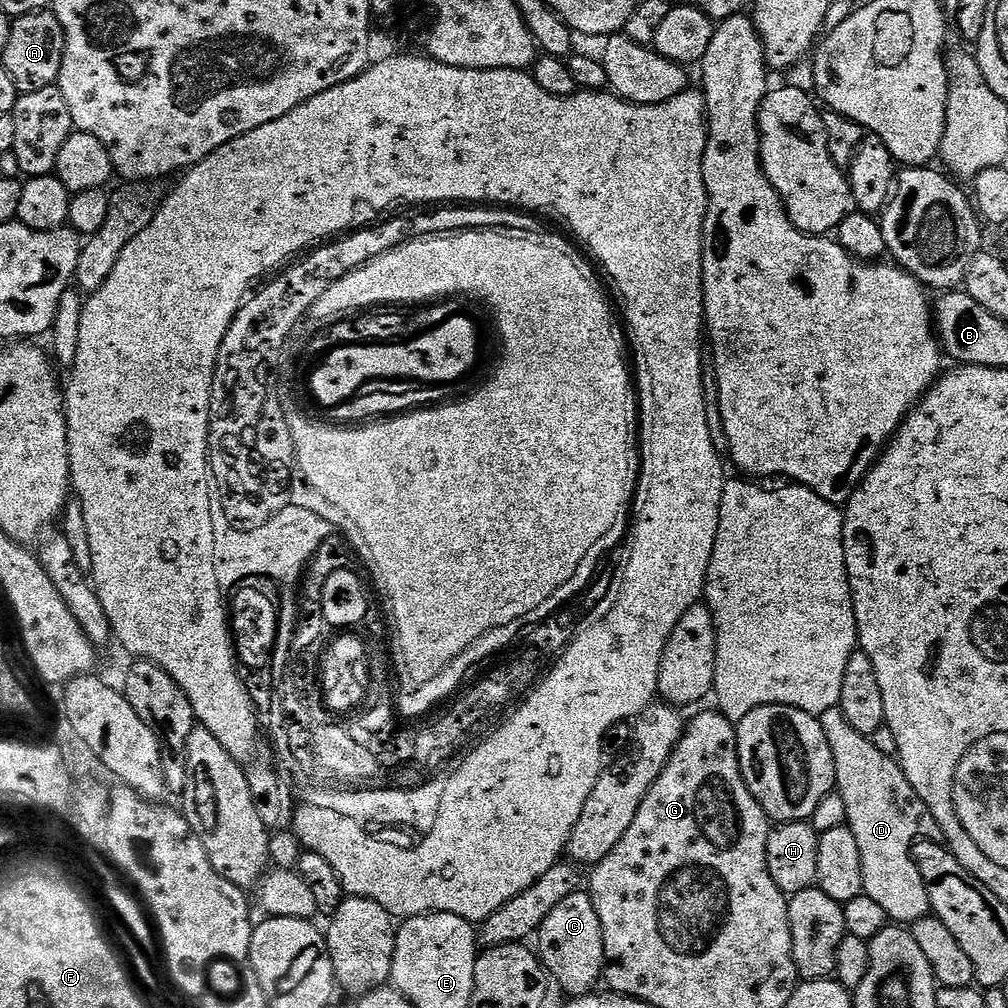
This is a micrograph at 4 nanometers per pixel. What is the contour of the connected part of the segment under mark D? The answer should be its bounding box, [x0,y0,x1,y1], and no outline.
[818,707,930,926]

